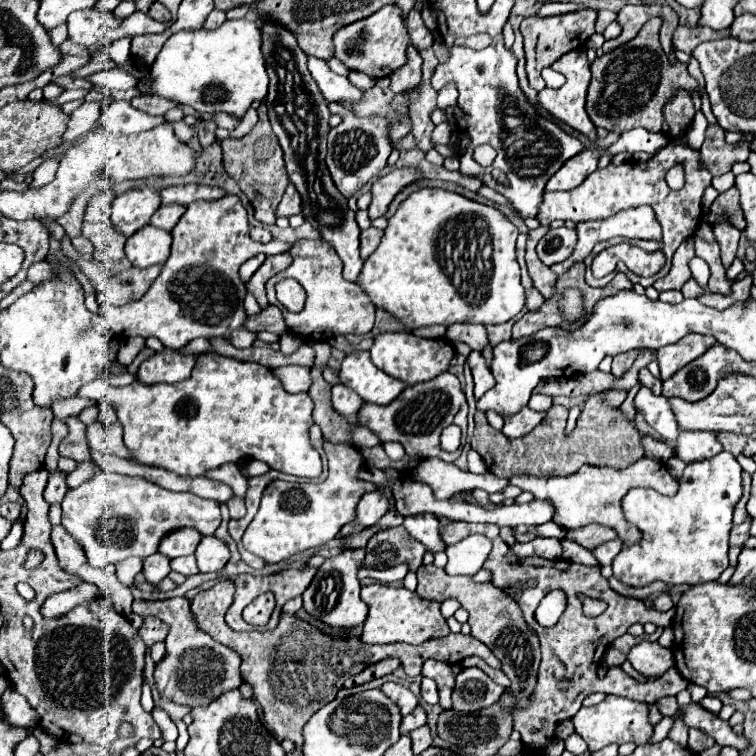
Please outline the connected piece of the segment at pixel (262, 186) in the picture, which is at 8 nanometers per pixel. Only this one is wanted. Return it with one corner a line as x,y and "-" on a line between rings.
262,102
258,106
258,124
252,128
250,134
246,134
240,140
226,138
220,142
222,146
222,164
224,170
228,172
230,178
234,178
240,186
240,190
246,194
250,204
254,206
254,216
262,224
274,224
276,222
276,206
288,186
288,174
284,168
284,158
282,158
282,148
276,144
276,136
270,134
268,130
268,114
266,114
266,104

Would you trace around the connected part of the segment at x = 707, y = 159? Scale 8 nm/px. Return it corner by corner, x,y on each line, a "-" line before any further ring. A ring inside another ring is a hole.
714,124
706,130
706,140
700,150
700,164
710,170
712,176
720,176
732,170
734,162
746,162
748,160
748,148
732,148
732,144
724,142
724,130

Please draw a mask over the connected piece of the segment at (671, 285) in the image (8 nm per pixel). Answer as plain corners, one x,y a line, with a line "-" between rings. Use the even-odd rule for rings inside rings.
691,237
681,243
678,252
672,258
670,272
664,278
656,280
654,282
654,288
658,292
664,292
664,290
680,290
691,278
691,271
688,264
694,256
694,239

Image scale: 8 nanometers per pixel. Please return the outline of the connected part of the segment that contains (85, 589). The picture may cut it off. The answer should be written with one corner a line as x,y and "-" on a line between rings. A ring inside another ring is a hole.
82,582
80,586
72,588
72,590
64,590
58,594
52,594
44,600
42,604
42,616
56,620
62,618
64,614
68,614
76,604
82,604
84,600
94,600
100,594
100,590
94,584

